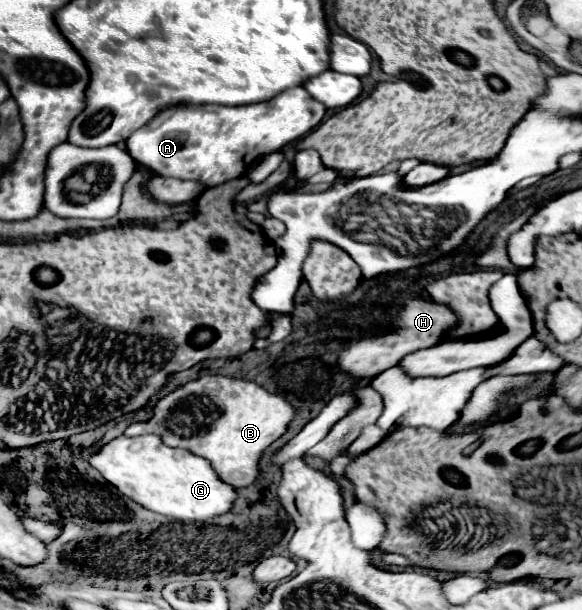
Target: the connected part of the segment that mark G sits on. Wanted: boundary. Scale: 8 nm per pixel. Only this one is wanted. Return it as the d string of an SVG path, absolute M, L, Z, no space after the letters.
M152 434L134 438L118 436L92 454L88 462L124 496L174 520L206 522L228 512L236 500L236 490L224 484L204 458L194 456L188 450L164 446L164 442Z

